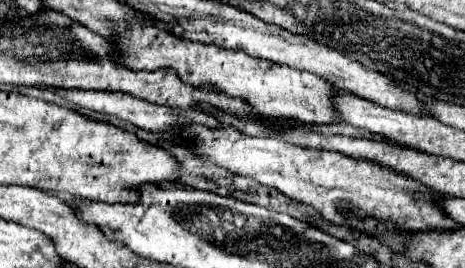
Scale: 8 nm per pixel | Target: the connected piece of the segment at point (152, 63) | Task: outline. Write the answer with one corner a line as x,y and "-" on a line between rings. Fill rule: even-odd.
117,26
119,34
121,34
121,62
127,68
133,70
159,70
159,68
171,68
179,74
179,78
191,86
211,86
217,92
223,92
227,96
239,96
245,98
255,112
263,114
263,116
287,116
287,118
295,118
295,120
303,120
303,122
311,122
311,124
331,124
337,122
339,116
335,116
335,108
331,108
331,100
337,96
337,90
333,84
327,84
327,80
323,80
321,76
315,76
313,72
299,72
295,68
287,68
281,64
271,64
269,60
259,60
253,56
247,56
245,52
227,52
225,48
215,48
209,44
199,44
199,42
191,42
191,40
181,40
175,38
171,34
167,34
165,30
157,28
157,26

